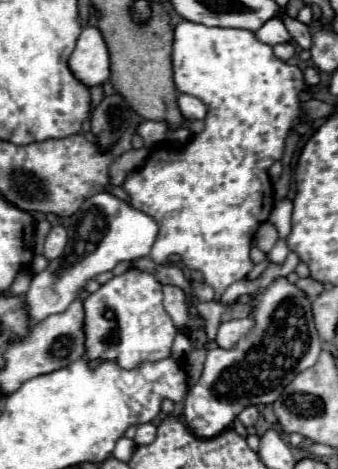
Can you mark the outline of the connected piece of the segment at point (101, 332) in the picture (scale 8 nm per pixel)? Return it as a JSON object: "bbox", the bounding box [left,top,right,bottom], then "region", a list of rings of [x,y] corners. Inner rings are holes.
{"bbox":[85,268,177,370],"region":[[[137,268],[121,276],[113,276],[97,292],[85,300],[85,358],[95,364],[103,358],[115,358],[119,366],[131,370],[145,360],[159,360],[171,354],[177,328],[163,310],[163,286],[149,274]]]}

